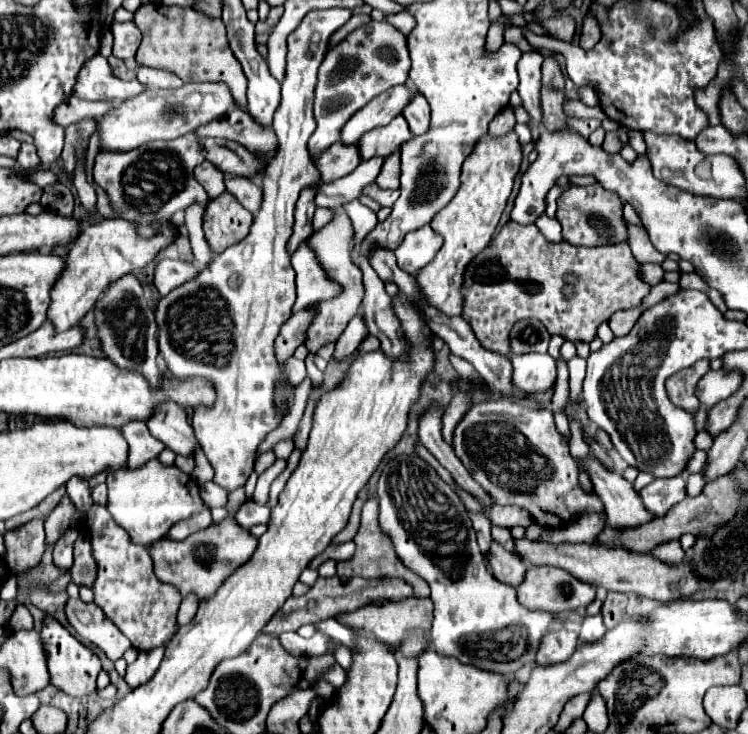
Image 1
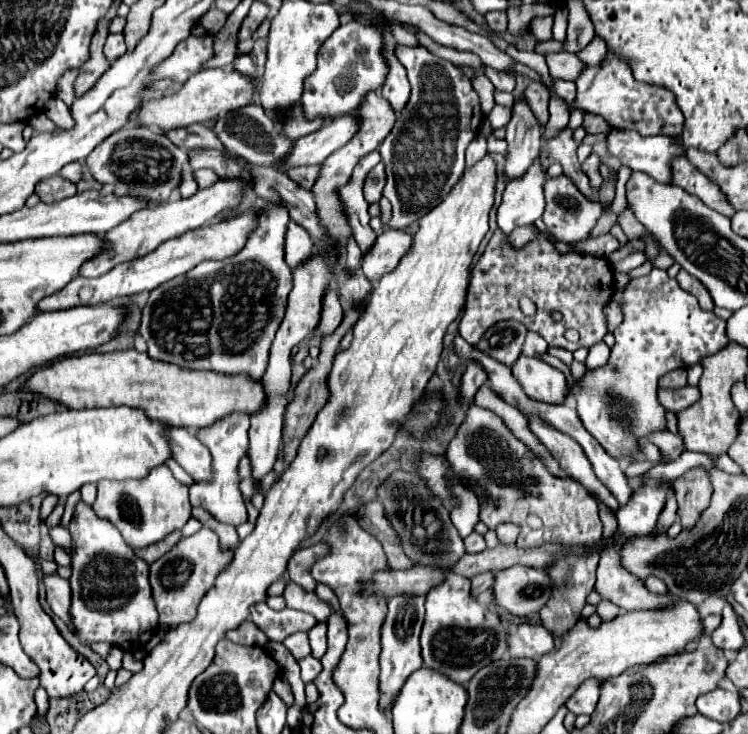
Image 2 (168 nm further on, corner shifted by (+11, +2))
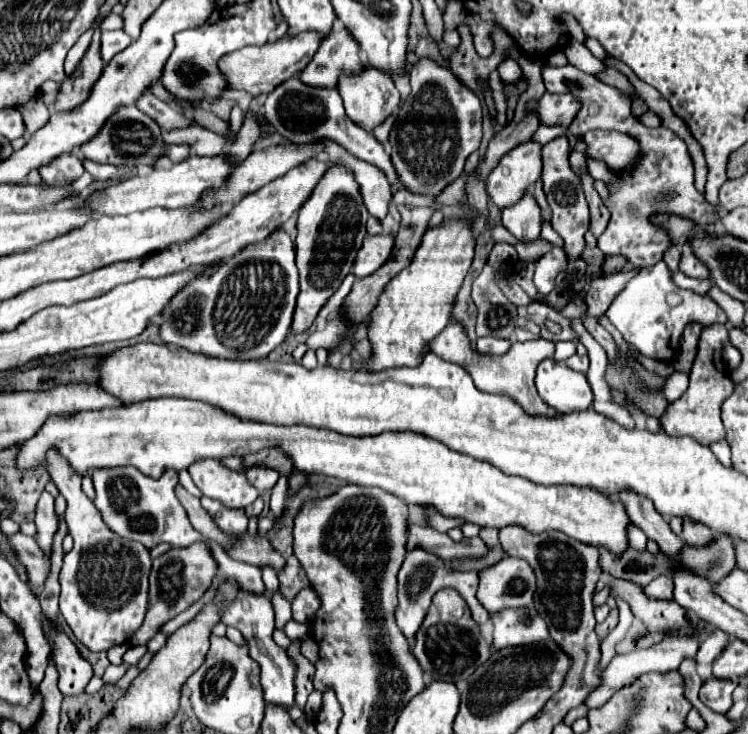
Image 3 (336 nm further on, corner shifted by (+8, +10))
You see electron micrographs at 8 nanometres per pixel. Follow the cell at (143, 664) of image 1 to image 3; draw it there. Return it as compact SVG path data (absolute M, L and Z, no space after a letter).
M121 664L121 666L109 666L109 668L105 670L105 674L103 674L103 682L105 682L105 684L115 684L115 682L125 674L125 670L127 670L125 664Z

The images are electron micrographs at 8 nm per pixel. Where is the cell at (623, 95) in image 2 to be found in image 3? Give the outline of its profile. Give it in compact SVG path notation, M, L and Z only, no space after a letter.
M545 92L539 100L537 118L541 124L547 126L569 126L579 110L579 100L567 94L551 94Z

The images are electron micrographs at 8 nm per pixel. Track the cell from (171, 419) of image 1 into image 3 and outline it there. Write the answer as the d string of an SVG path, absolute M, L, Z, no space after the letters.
M203 460L203 464L193 464L189 474L207 498L221 502L225 508L247 508L259 498L259 492L247 484L247 476L243 472L223 468L219 460Z

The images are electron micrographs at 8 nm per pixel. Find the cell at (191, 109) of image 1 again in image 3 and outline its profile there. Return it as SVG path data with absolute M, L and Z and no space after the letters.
M301 32L297 36L283 36L277 42L267 42L265 46L247 46L237 52L231 52L219 60L221 72L225 72L229 86L233 90L247 90L253 96L269 94L277 84L297 76L303 72L303 68L311 62L315 52L319 50L321 42L327 38L327 34L319 32Z

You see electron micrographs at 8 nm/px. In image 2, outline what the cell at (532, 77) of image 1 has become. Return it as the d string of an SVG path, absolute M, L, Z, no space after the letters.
M520 96L520 100L512 108L512 118L506 126L508 156L504 172L508 174L508 178L522 176L532 164L532 160L538 158L540 138L542 138L542 126L538 124L536 116L524 102L524 96Z

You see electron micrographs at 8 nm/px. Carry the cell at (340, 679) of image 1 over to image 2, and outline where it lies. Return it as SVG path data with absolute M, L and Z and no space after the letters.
M308 656L304 660L298 662L300 668L302 668L302 680L308 684L308 682L314 682L314 678L322 672L322 664L320 660L316 660L314 656Z

